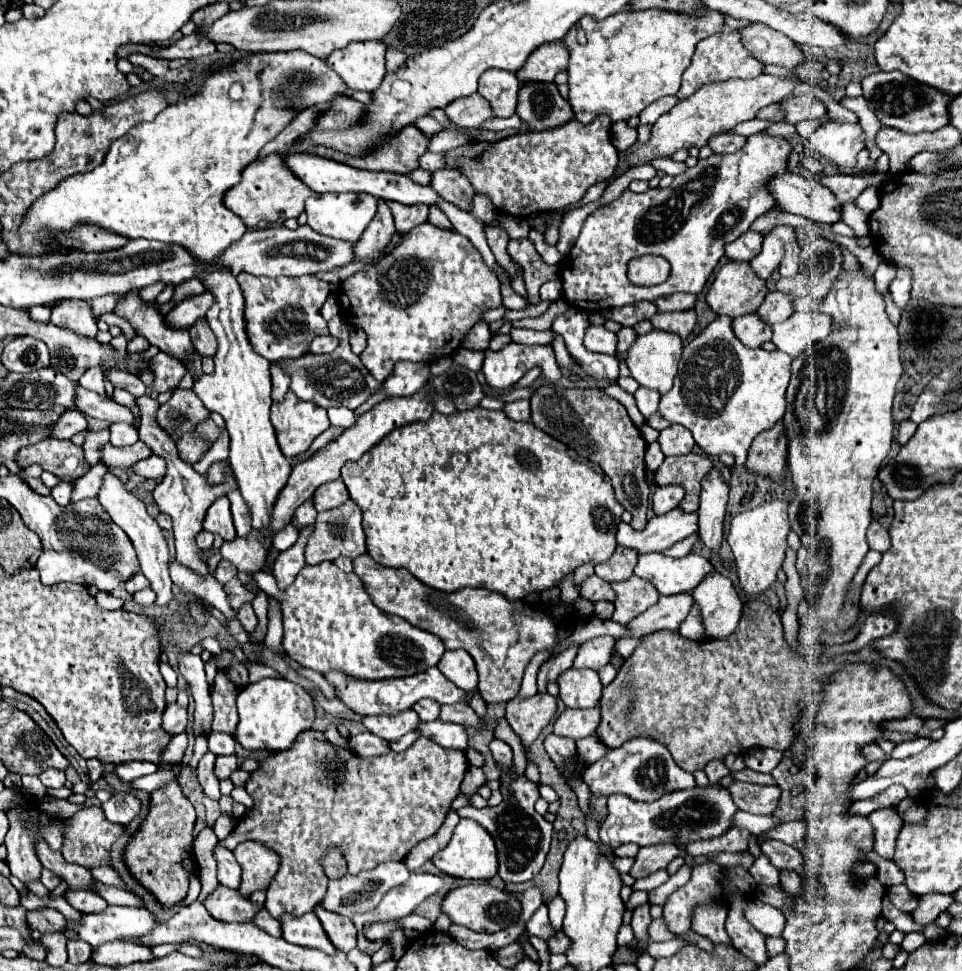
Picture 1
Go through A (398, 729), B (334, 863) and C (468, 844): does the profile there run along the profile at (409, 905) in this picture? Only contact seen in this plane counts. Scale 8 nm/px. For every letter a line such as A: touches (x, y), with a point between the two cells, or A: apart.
A: apart
B: apart
C: touches (448, 875)

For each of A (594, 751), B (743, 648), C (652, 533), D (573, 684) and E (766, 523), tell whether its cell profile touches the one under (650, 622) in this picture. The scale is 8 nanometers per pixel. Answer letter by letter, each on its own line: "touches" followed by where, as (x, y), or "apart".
A: apart
B: touches (661, 629)
C: apart
D: apart
E: apart

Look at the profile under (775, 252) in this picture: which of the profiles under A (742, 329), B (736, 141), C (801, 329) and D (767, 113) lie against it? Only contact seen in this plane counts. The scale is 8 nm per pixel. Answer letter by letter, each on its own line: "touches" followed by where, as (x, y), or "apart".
A: apart
B: apart
C: apart
D: apart

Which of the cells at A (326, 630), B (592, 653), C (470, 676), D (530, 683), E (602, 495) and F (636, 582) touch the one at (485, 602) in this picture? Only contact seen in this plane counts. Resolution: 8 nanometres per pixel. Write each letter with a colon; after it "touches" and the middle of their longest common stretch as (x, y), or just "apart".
A: touches (396, 615)
B: apart
C: touches (472, 658)
D: touches (526, 665)
E: touches (431, 586)
F: apart

